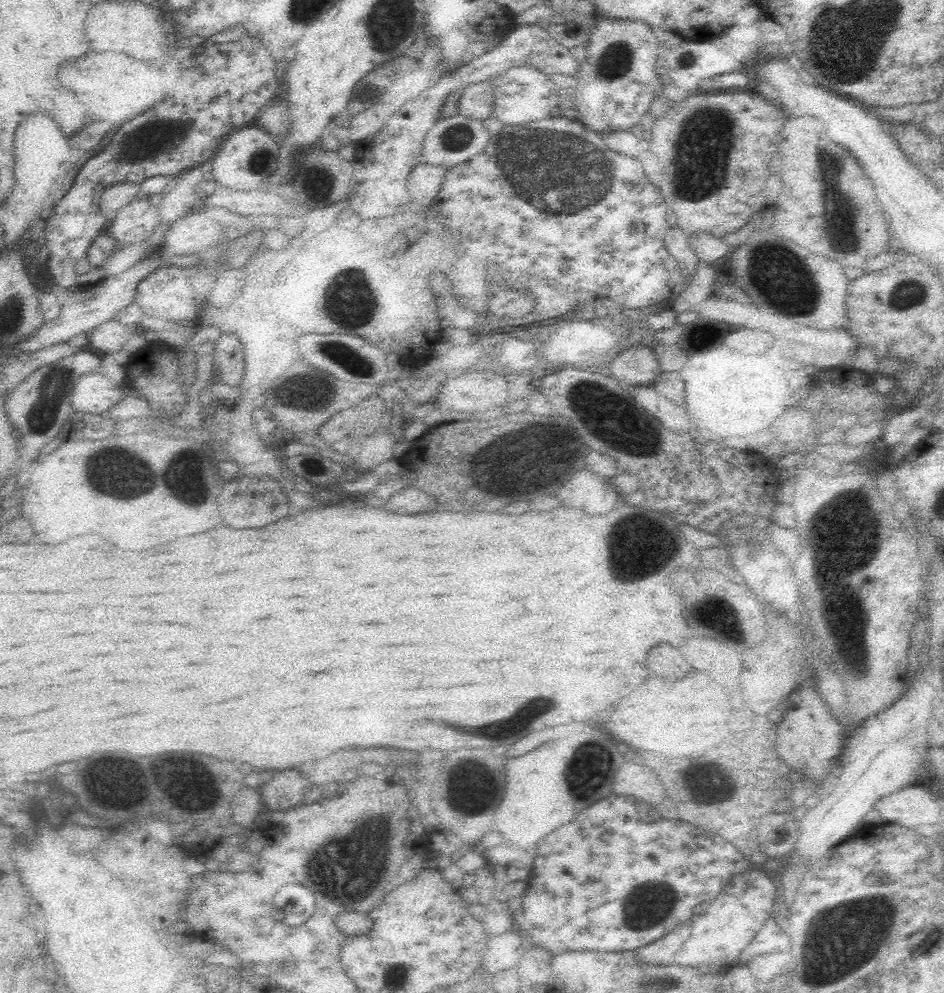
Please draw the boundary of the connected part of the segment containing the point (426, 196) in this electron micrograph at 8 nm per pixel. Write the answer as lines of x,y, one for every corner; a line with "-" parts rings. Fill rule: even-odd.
420,162
414,166
406,183
411,203
419,206
431,206
440,192
444,174
446,174
444,169
425,163

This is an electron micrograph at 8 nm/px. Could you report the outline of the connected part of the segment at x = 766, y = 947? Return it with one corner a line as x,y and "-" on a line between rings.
777,915
771,918
774,918
774,920
765,922
762,930
758,930
745,948
740,951
735,966
746,967
750,960
758,954
776,953
776,950
780,950
778,953
784,953
782,950
790,948
790,938
784,936
784,932
782,932
784,924
776,924

